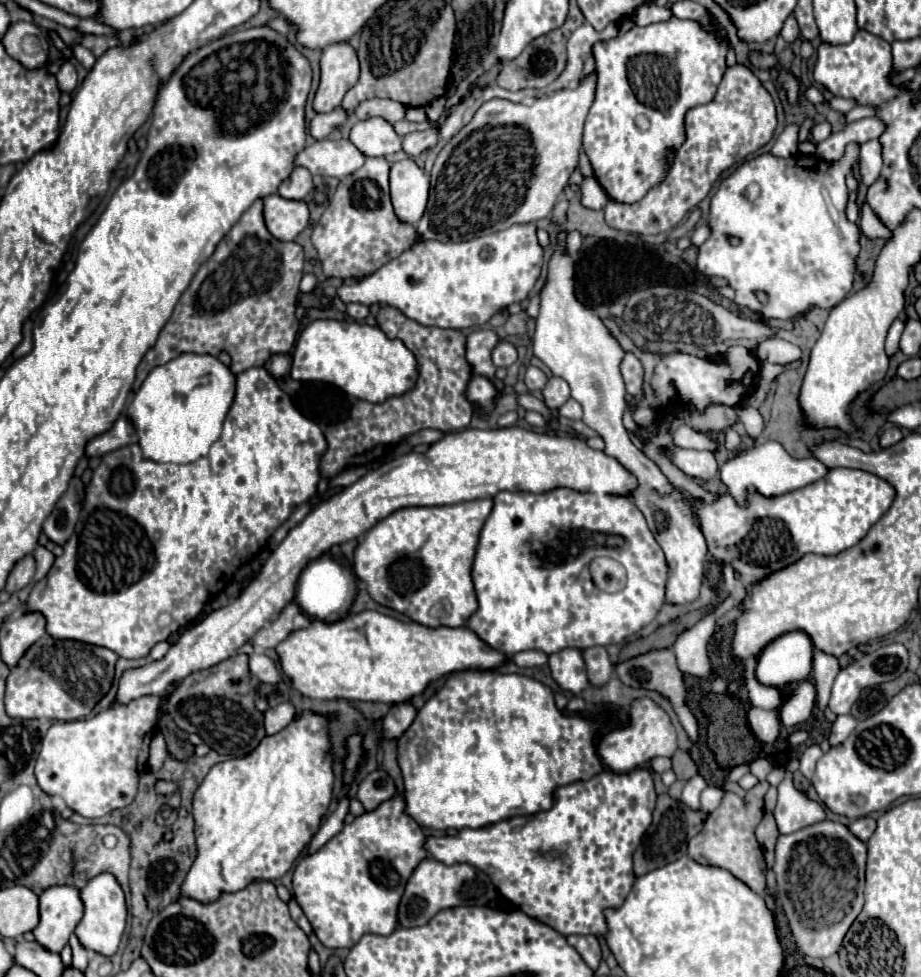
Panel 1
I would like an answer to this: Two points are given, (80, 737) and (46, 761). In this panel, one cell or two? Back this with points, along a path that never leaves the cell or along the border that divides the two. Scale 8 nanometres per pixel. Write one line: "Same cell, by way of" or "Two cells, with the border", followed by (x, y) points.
Same cell, by way of (65, 757)

